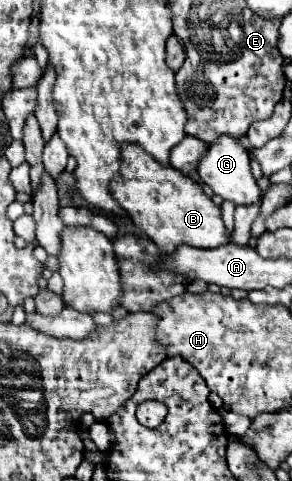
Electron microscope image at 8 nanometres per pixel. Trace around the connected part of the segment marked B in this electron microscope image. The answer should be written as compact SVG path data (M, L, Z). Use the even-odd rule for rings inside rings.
M138 144L122 146L122 164L108 188L134 226L138 226L160 248L160 252L168 254L180 244L194 248L216 248L230 242L230 234L222 222L222 212L204 194L202 186L190 176L180 174L176 168L162 166Z

